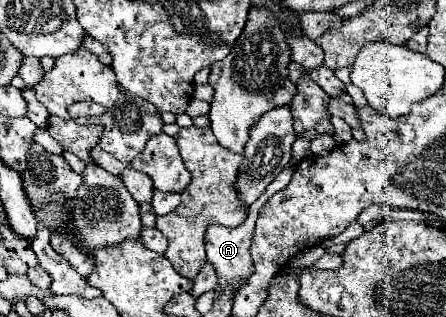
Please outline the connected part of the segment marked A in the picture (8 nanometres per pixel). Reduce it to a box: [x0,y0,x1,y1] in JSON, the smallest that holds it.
[206,163,294,296]

